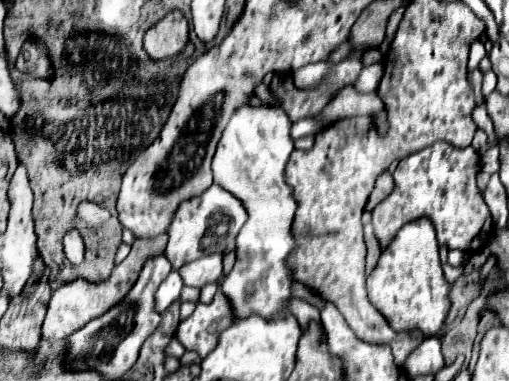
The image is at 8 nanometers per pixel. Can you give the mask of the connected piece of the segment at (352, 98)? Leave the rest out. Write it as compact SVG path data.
M352 88L352 90L342 90L316 118L333 123L348 116L376 116L380 110L382 102L376 96L376 92L362 94Z

